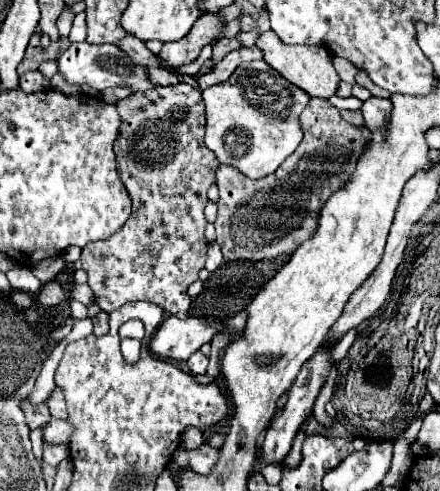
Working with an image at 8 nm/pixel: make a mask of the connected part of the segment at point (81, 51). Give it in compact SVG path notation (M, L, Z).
M71 43L71 47L67 51L61 53L61 57L57 59L59 63L59 71L67 83L71 85L87 85L91 89L97 91L105 91L109 87L131 87L135 91L147 91L151 89L151 83L147 83L145 75L143 75L143 67L135 65L117 45L93 45L93 43Z

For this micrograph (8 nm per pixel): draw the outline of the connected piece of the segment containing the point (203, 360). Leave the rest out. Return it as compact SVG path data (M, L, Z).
M195 351L189 359L187 359L187 365L189 365L189 371L193 375L203 375L207 371L207 365L209 365L209 357L203 355L201 351Z

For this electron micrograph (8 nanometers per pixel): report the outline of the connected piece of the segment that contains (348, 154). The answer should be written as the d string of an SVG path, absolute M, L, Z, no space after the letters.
M311 99L309 105L305 107L305 111L301 113L299 117L301 121L301 129L303 129L303 141L299 143L299 147L293 151L291 159L285 159L283 167L279 167L279 171L275 171L275 175L267 175L265 179L249 179L247 175L243 175L241 171L237 171L235 167L231 165L221 165L217 169L217 187L219 187L219 211L217 211L217 219L215 219L215 229L217 229L217 243L221 245L223 249L223 257L225 261L263 261L263 259L277 259L279 255L291 255L303 241L311 239L315 235L315 229L317 229L317 223L319 223L319 213L321 213L321 207L323 203L329 199L331 193L335 193L337 189L343 187L343 183L347 183L355 171L355 165L359 161L359 157L363 155L365 147L369 145L369 137L371 137L371 131L367 127L355 127L351 123L347 123L341 115L339 115L339 109L335 109L333 105L329 105L325 99Z

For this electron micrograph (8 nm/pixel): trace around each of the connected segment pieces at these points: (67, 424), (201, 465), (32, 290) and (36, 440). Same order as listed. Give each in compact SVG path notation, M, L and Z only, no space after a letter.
M51 419L45 427L43 439L49 443L69 443L73 437L73 423L69 419Z
M203 443L199 449L187 451L189 465L191 465L193 469L197 469L199 473L207 473L207 471L213 467L215 455L217 455L217 449L211 447L211 445L207 445L207 443Z
M15 267L13 271L7 273L7 279L9 283L13 285L15 291L23 291L23 293L29 293L29 295L37 295L43 287L43 283L31 275L29 267Z
M41 427L41 428L31 430L30 432L30 439L32 443L33 453L35 457L37 457L37 460L39 461L40 465L42 464L43 429L44 427Z

